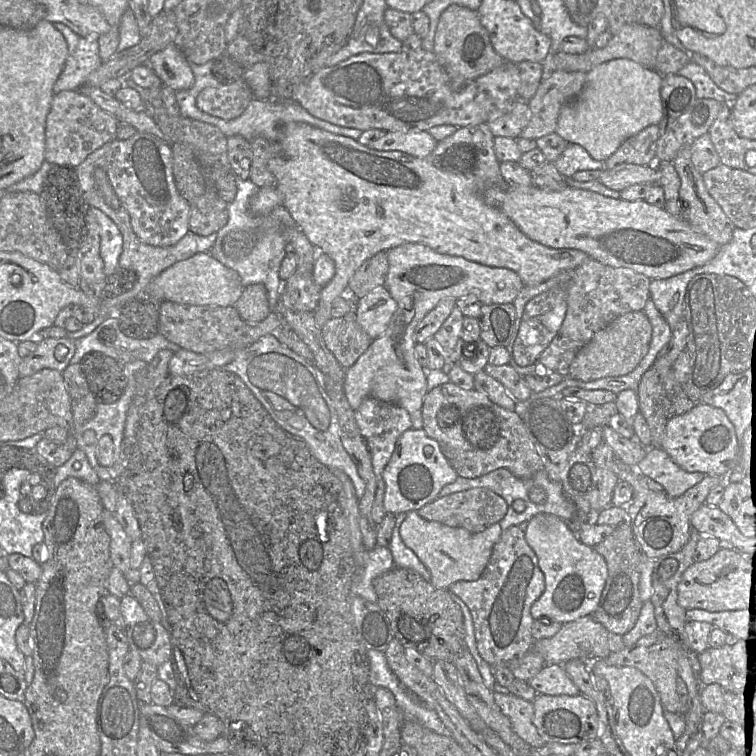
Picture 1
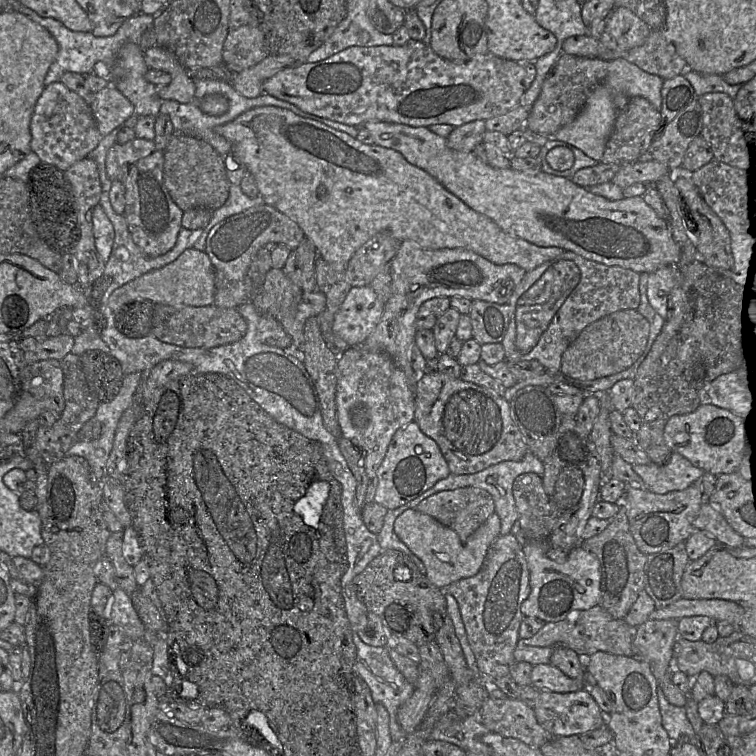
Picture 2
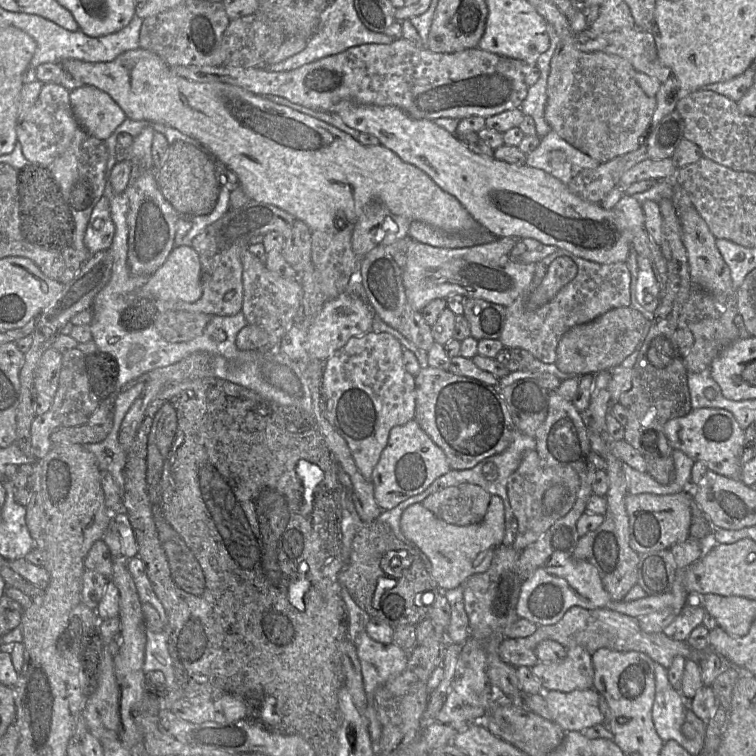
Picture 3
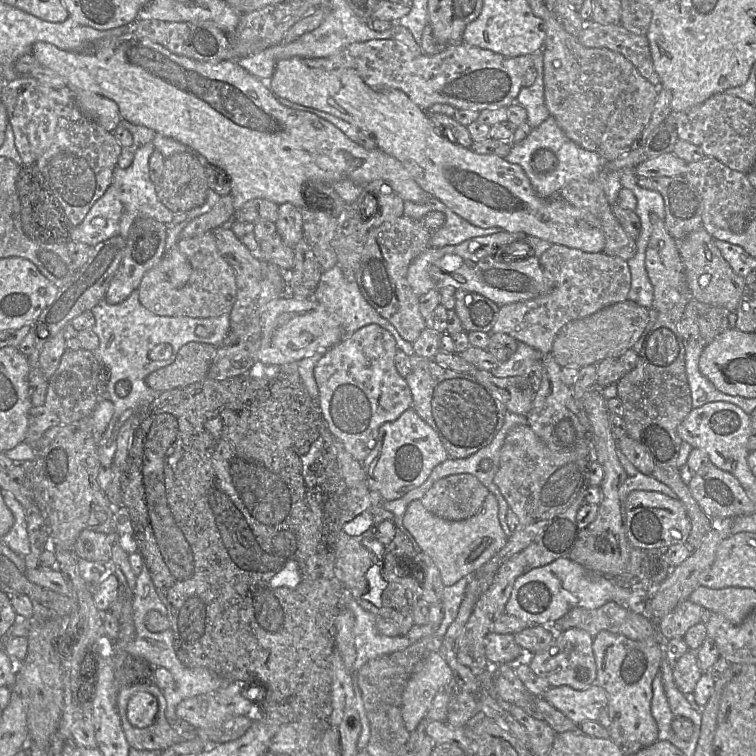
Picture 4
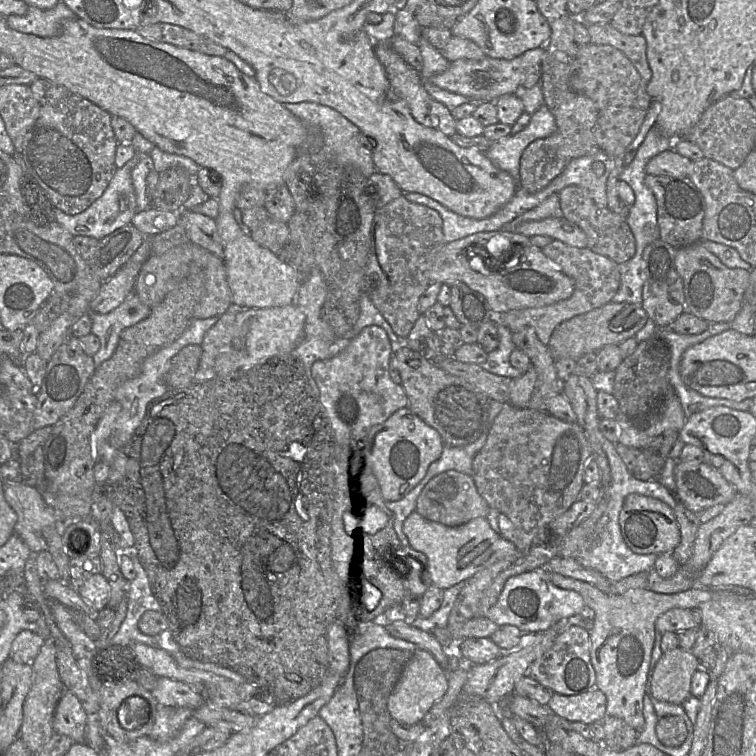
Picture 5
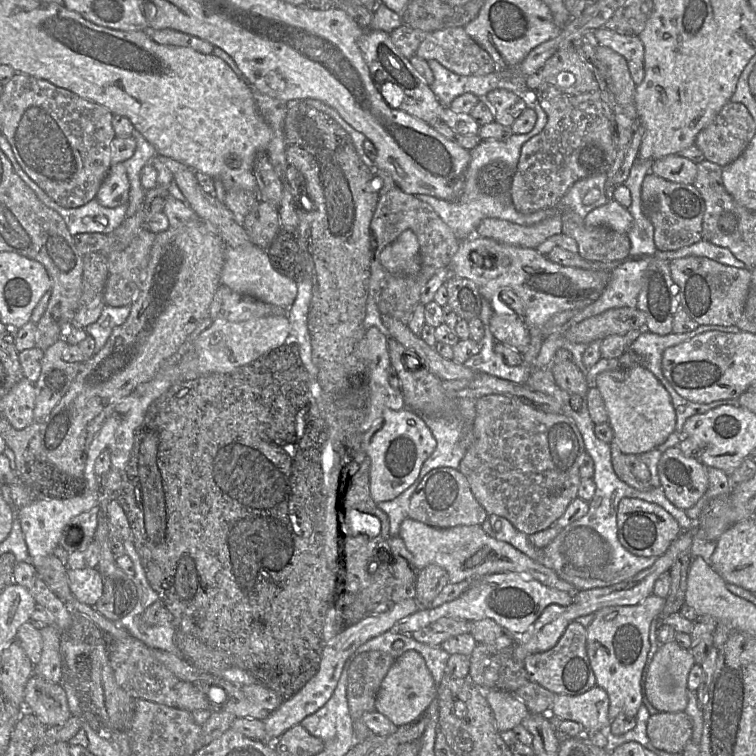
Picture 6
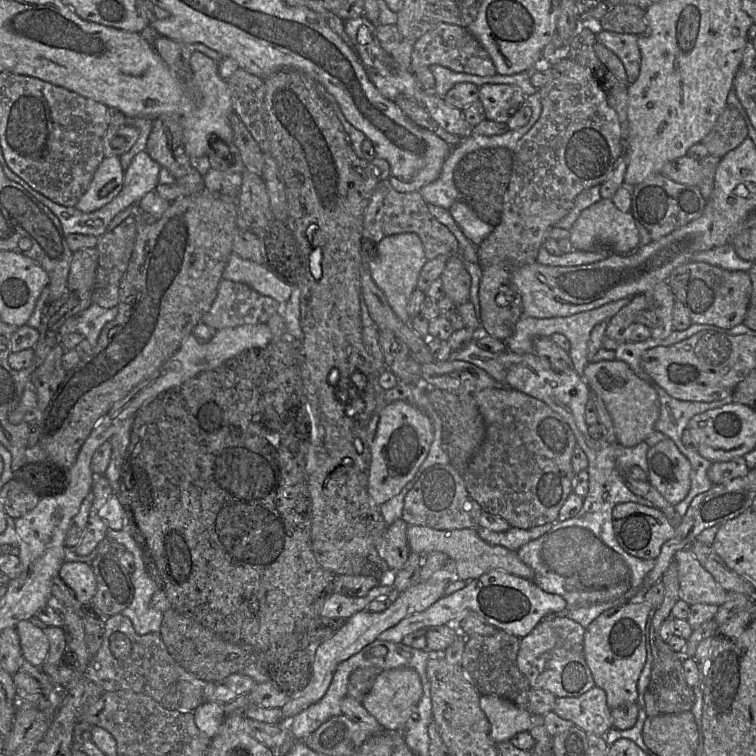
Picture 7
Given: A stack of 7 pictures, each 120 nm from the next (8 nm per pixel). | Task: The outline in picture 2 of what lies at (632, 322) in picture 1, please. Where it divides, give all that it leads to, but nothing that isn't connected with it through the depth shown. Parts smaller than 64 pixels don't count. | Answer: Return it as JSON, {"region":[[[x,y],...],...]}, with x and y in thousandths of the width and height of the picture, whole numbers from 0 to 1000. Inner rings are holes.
{"region":[[[820,410],[778,430],[743,470],[741,493],[754,501],[786,503],[832,487],[851,468],[860,439],[857,423],[843,410]]]}

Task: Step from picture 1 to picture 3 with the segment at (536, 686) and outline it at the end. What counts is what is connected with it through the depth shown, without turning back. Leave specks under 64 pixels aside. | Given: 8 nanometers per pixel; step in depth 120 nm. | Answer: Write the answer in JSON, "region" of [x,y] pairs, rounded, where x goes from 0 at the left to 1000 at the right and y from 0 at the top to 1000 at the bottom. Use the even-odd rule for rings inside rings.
{"region":[[[769,854],[750,857],[749,869],[742,874],[713,874],[701,885],[720,914],[755,915],[784,910],[782,865]]]}

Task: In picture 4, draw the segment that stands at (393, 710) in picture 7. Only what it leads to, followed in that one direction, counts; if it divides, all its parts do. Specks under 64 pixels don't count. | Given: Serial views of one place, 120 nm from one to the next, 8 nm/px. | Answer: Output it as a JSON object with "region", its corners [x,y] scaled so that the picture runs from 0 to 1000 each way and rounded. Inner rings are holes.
{"region":[[[571,861],[553,878],[533,917],[530,943],[542,970],[562,951],[575,919],[598,906],[598,886],[585,862]]]}

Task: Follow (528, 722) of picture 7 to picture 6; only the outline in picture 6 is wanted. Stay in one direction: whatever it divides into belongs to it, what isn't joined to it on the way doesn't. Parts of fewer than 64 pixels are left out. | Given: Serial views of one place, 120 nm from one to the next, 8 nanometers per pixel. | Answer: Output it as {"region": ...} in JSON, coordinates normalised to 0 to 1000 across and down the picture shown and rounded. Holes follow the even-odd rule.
{"region":[[[660,911],[639,914],[660,968],[679,966],[701,944],[696,933],[681,917]]]}

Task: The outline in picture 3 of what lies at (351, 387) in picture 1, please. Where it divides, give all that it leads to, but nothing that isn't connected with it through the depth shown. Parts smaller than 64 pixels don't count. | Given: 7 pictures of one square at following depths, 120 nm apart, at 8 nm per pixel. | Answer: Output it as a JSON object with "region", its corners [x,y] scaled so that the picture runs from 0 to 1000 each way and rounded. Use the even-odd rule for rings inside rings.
{"region":[[[663,313],[602,329],[578,328],[546,319],[540,328],[533,358],[533,378],[544,407],[557,413],[571,397],[591,396],[597,390],[673,405],[700,380],[708,358],[708,349],[675,341],[673,335],[687,316],[692,315]]]}

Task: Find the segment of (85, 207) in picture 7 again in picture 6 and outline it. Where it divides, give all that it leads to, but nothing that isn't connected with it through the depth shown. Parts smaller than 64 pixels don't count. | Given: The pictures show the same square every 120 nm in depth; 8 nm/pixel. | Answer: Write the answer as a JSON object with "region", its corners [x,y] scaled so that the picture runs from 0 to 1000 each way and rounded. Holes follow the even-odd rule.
{"region":[[[163,216],[147,222],[131,249],[126,263],[140,275],[153,275],[171,267],[172,242]]]}

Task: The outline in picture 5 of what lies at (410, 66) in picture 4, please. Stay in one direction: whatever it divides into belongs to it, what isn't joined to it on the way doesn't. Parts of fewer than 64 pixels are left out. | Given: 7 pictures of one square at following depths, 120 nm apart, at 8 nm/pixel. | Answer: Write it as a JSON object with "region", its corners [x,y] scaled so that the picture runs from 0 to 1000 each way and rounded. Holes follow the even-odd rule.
{"region":[[[712,62],[693,69],[690,73],[677,78],[659,78],[643,74],[636,79],[606,78],[595,82],[594,89],[583,97],[569,103],[569,108],[575,114],[598,123],[615,127],[630,136],[655,135],[660,128],[671,124],[681,124],[687,116],[692,116],[692,108],[698,98],[704,95],[716,97],[716,86],[722,73],[722,62]]]}

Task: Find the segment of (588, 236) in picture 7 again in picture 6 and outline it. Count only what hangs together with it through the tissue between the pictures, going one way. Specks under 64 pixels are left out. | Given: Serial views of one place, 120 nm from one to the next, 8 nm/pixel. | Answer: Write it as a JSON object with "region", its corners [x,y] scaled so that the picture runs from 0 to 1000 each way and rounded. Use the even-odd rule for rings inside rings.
{"region":[[[812,263],[782,280],[774,288],[776,299],[800,299],[819,308],[831,308],[837,296],[832,278]]]}

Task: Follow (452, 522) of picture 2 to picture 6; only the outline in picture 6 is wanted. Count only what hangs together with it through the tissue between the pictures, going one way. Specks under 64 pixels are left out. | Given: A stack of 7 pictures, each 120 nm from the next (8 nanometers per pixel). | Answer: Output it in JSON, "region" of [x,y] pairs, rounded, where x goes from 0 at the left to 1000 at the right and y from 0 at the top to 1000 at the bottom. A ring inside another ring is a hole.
{"region":[[[582,618],[565,626],[545,653],[540,685],[575,698],[598,698],[611,694],[636,694],[644,683],[610,623],[595,618]]]}

